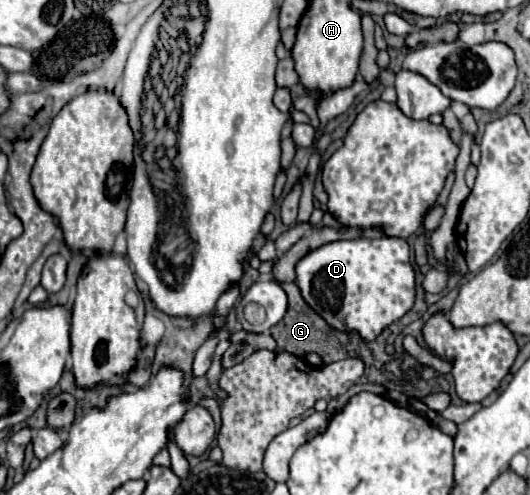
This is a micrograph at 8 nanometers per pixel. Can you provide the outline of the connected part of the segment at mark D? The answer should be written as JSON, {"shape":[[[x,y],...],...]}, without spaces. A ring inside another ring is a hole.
{"shape":[[[361,237],[327,243],[297,263],[295,283],[307,305],[331,327],[359,331],[365,341],[375,339],[415,303],[415,271],[409,263],[409,245],[401,237]]]}

